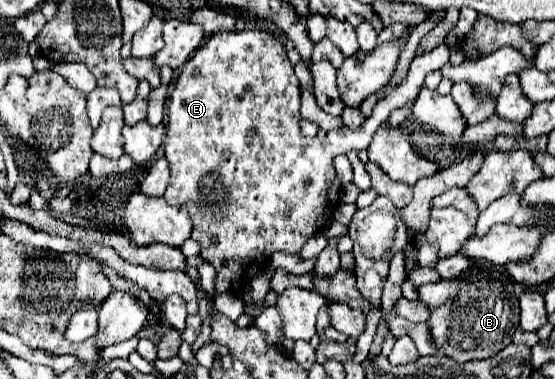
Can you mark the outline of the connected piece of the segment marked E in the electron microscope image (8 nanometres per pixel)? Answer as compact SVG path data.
M251 29L251 31L219 31L215 33L211 39L207 39L207 43L195 51L195 55L183 65L183 71L171 91L171 97L169 97L169 115L167 115L167 131L165 131L165 139L163 139L163 145L165 145L165 157L169 161L169 169L171 169L171 183L165 191L165 201L169 205L185 205L189 217L191 217L191 223L193 223L193 233L191 233L191 239L197 241L201 245L201 257L211 263L215 267L217 273L215 281L215 294L221 294L225 292L239 292L242 290L243 283L249 283L271 259L271 255L275 251L283 251L283 253L299 253L301 247L307 243L307 239L317 233L319 229L323 229L327 225L327 221L331 219L333 215L333 205L339 205L339 197L341 197L341 183L337 179L337 173L333 169L333 159L341 153L347 153L351 149L357 149L357 147L369 147L369 141L371 141L371 135L379 129L381 123L387 121L389 113L401 105L405 105L407 101L415 99L421 85L423 85L423 79L427 73L431 71L437 71L441 69L441 65L445 65L449 61L449 45L441 45L437 49L433 49L431 53L425 53L421 57L415 57L413 63L411 63L411 69L409 69L409 75L407 79L399 85L399 87L389 87L385 89L387 97L379 99L375 109L373 109L373 115L369 119L365 119L363 127L357 129L357 131L351 131L347 127L339 129L339 131L331 131L331 137L327 139L319 139L319 137L305 137L299 129L299 79L295 77L295 71L287 59L287 53L281 45L281 41L277 37L273 37L271 33L267 31L261 31L261 29Z

